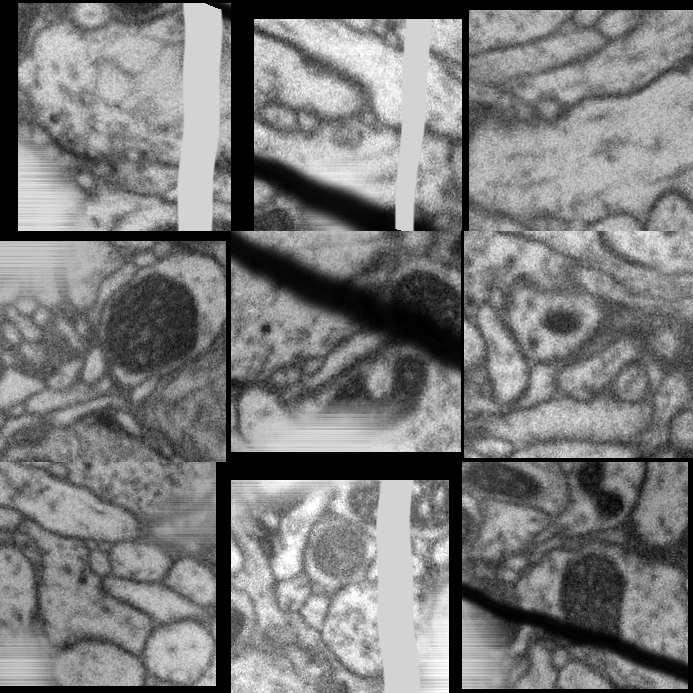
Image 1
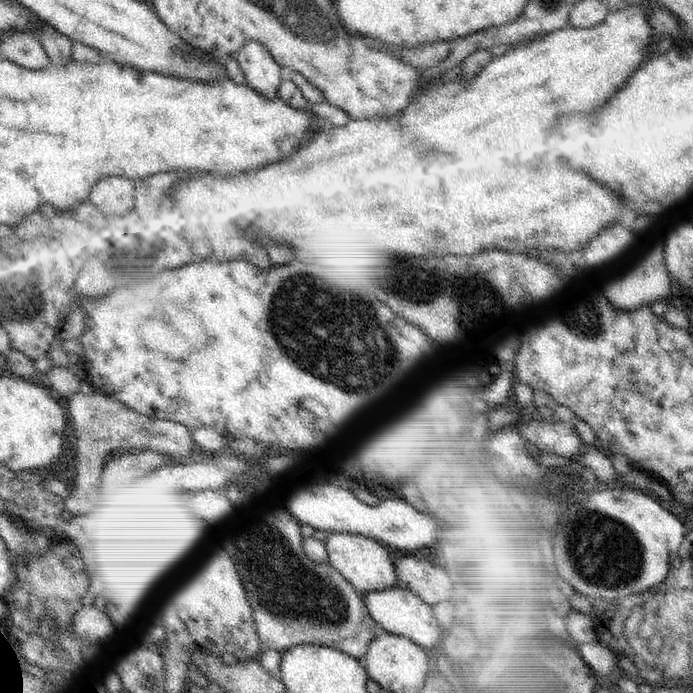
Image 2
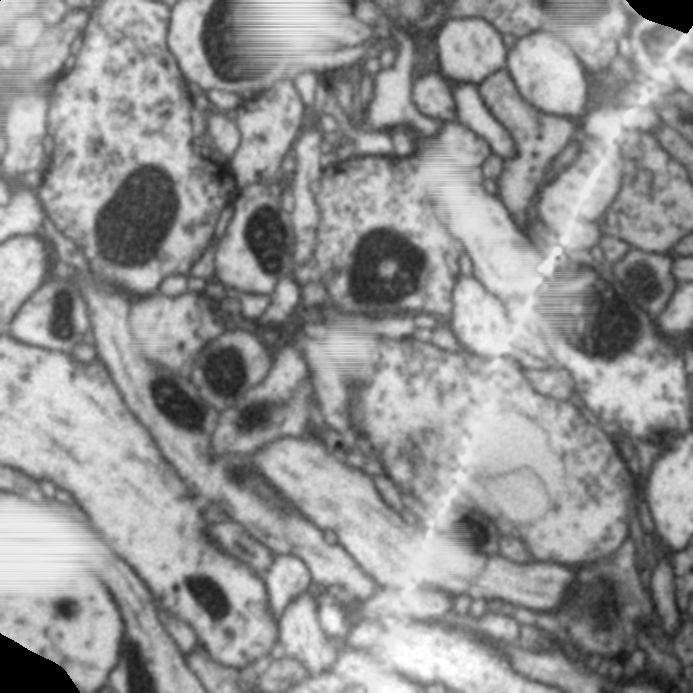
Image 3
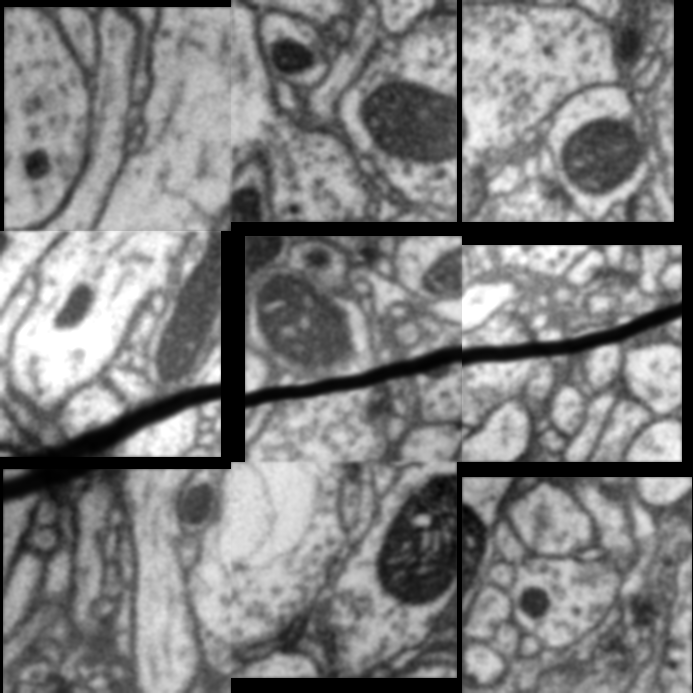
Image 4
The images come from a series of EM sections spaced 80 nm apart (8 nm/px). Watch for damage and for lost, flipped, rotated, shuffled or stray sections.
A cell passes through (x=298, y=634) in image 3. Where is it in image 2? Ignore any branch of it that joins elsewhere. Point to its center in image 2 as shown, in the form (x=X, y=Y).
(x=130, y=33)

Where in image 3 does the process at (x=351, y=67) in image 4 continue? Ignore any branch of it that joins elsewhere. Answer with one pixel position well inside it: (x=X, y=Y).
(x=170, y=406)

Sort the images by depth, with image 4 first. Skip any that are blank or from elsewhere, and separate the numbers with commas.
4, 3, 1, 2

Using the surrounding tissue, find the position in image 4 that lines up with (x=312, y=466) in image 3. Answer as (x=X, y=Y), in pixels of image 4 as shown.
(x=252, y=373)

